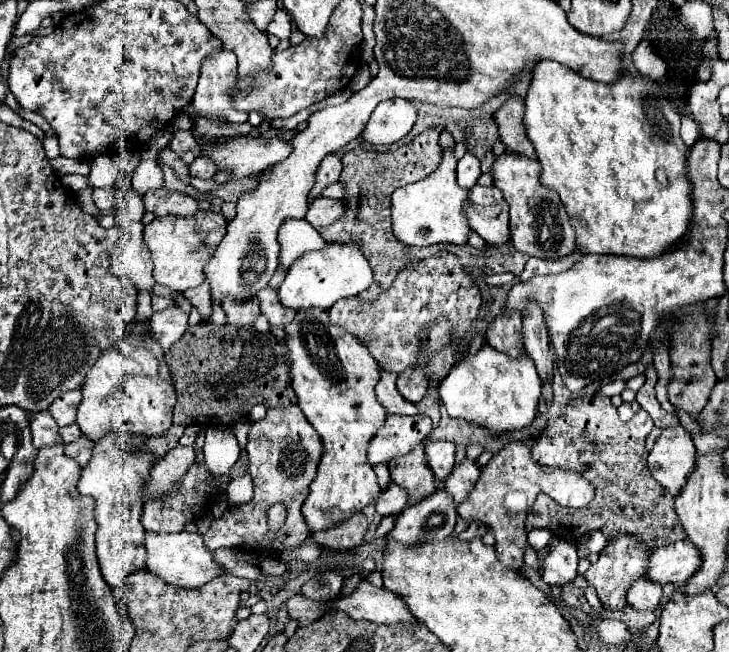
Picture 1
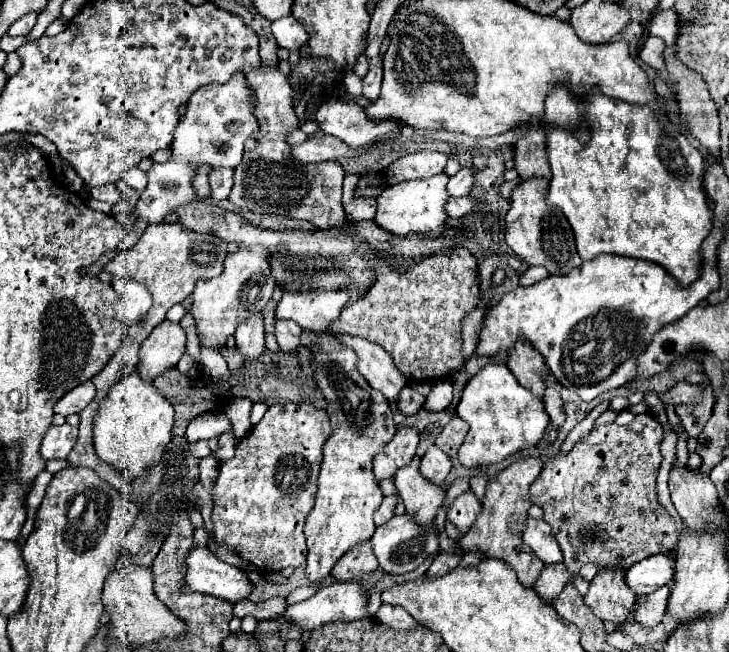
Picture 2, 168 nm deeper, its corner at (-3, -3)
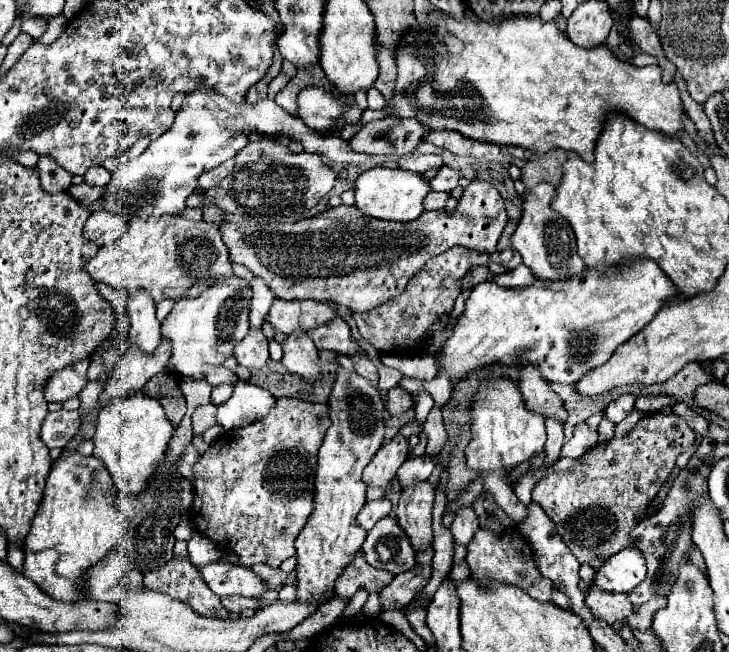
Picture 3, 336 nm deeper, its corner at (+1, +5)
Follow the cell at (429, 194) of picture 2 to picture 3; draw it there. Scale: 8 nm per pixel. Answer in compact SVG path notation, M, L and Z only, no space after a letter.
M371 168L359 174L355 182L355 206L373 218L411 222L425 212L425 196L431 192L429 180L423 174L411 174L401 168Z

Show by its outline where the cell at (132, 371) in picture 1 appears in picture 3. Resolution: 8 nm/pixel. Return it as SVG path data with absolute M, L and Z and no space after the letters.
M133 392L121 400L107 402L99 410L95 436L93 436L93 444L95 444L93 456L103 460L105 468L113 476L119 494L133 496L143 492L147 478L163 460L171 434L173 434L173 424L167 420L159 400L143 392Z

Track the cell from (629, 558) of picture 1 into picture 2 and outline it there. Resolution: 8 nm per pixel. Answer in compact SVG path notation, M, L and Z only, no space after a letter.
M601 570L583 596L585 604L603 622L623 624L637 600L633 590L625 586L625 570Z

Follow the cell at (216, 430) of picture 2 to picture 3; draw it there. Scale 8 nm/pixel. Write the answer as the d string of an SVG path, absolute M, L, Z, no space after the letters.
M237 382L233 396L217 406L215 422L227 432L237 430L263 418L273 404L275 398L267 390L249 382Z

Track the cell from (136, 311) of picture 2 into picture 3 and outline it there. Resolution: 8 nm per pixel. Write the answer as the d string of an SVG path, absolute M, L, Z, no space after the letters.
M135 290L127 300L127 314L131 320L129 340L143 352L153 352L161 342L161 322L155 318L155 302L147 290Z

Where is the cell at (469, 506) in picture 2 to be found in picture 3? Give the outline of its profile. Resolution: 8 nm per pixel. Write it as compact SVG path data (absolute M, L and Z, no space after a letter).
M459 506L455 512L455 520L451 524L451 532L457 544L467 544L473 534L479 530L479 520L473 506Z

